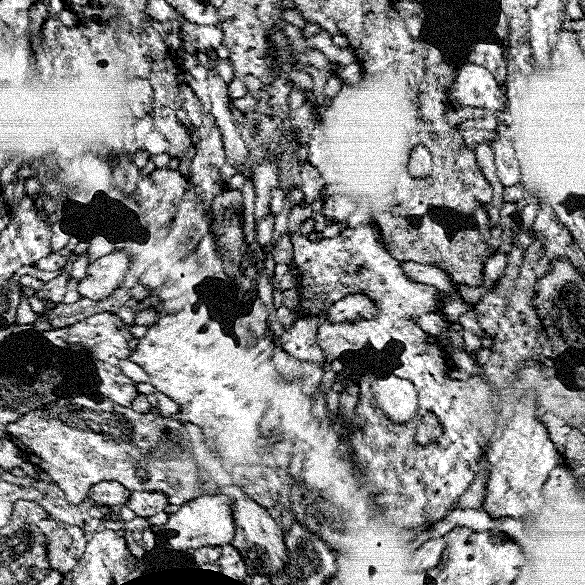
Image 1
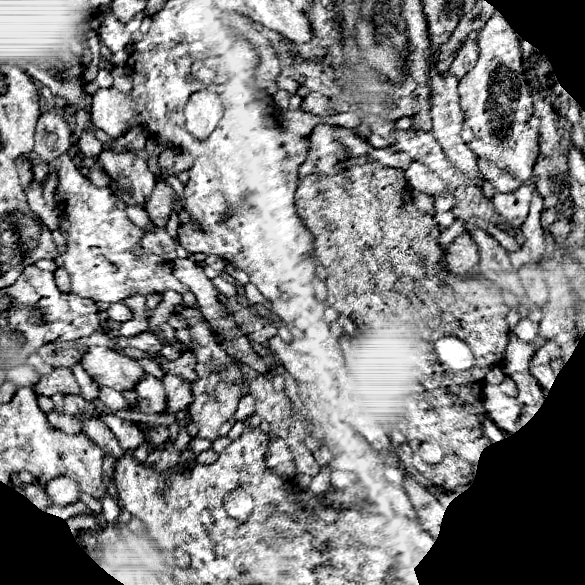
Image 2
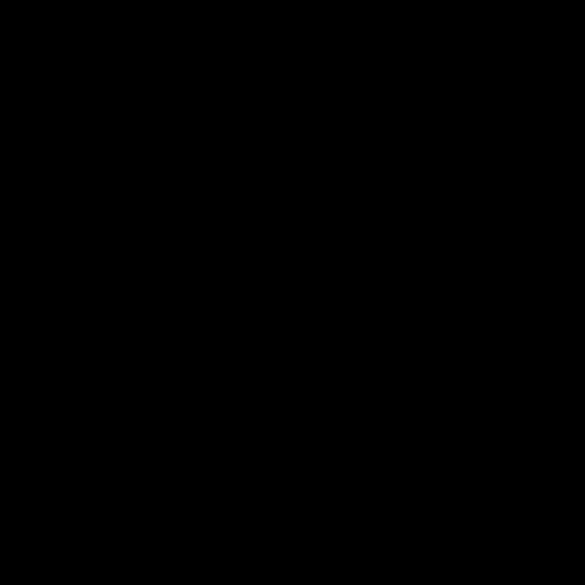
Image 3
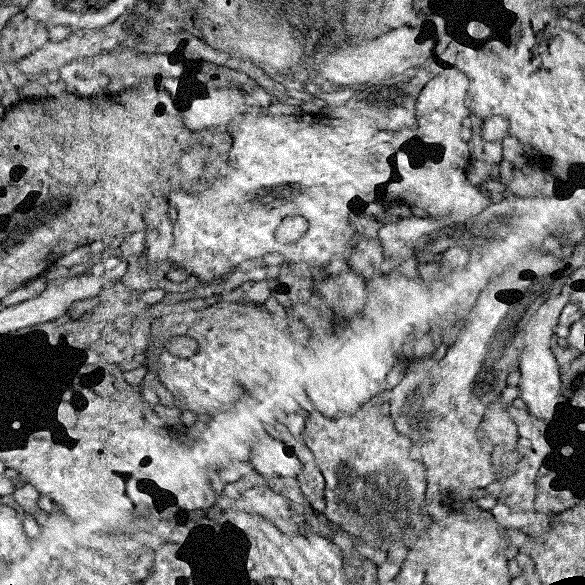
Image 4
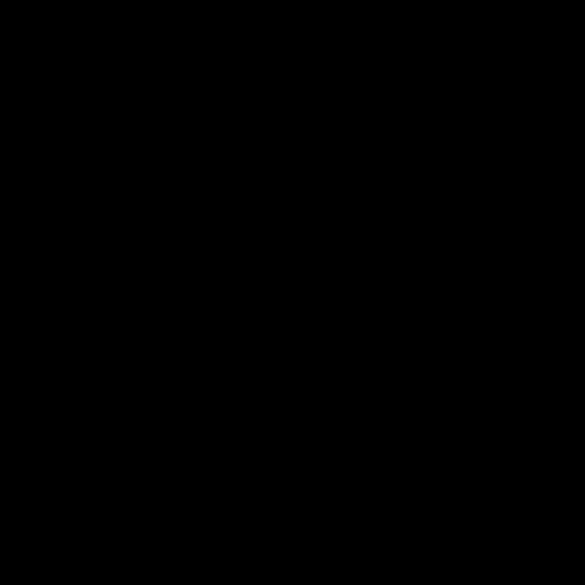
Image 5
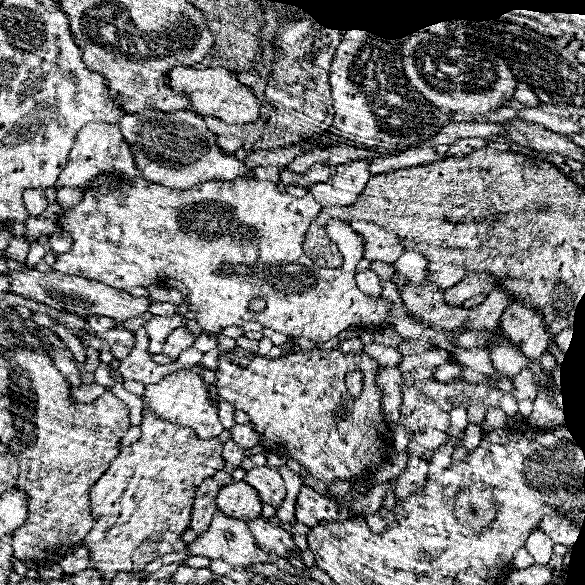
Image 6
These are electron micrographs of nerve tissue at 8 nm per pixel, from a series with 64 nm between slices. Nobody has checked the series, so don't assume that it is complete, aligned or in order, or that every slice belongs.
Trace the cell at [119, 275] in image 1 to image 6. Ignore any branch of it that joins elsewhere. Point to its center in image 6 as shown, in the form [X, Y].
[238, 500]

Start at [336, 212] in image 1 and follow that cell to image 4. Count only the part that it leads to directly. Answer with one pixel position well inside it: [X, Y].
[157, 209]

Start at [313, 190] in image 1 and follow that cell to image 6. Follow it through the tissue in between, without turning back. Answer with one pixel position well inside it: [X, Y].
[366, 281]

